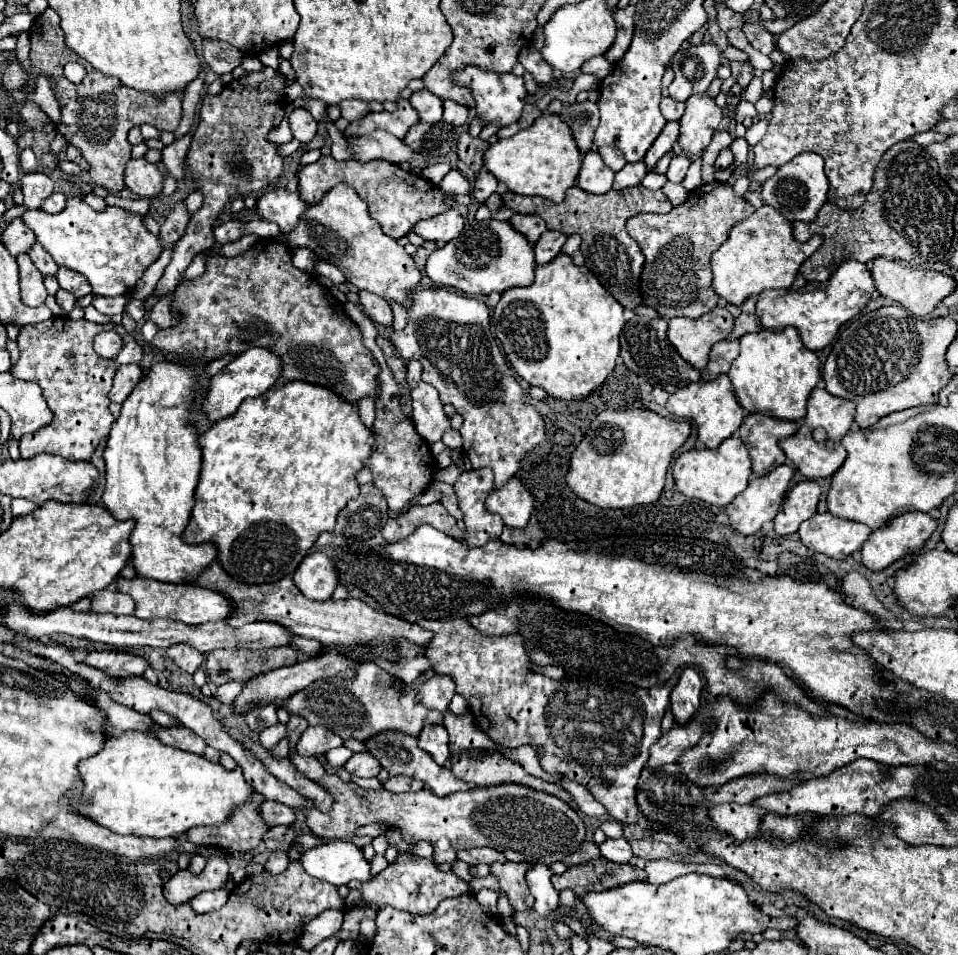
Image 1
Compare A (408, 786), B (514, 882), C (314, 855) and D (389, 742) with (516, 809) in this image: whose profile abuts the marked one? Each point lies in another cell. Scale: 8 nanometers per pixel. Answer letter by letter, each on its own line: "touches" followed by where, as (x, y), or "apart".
A: touches (402, 793)
B: touches (520, 862)
C: touches (337, 839)
D: touches (446, 794)

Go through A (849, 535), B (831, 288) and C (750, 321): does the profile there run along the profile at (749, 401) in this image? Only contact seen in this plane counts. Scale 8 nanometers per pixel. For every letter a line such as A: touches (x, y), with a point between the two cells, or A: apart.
A: apart
B: touches (799, 335)
C: touches (750, 332)

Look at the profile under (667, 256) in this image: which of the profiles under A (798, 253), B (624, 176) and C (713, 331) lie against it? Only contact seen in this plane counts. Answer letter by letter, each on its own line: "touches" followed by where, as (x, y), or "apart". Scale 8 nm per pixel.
A: touches (716, 248)
B: apart
C: touches (694, 318)

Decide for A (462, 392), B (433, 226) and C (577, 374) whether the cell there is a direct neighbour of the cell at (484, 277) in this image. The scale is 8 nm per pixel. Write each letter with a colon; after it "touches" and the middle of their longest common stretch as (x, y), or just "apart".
A: touches (457, 291)
B: touches (458, 234)
C: touches (525, 285)

